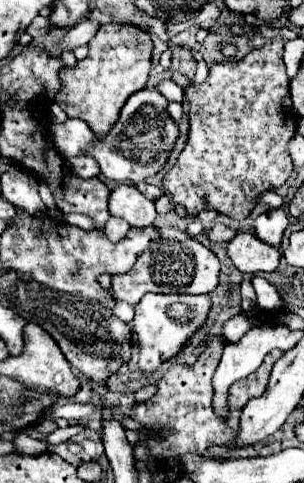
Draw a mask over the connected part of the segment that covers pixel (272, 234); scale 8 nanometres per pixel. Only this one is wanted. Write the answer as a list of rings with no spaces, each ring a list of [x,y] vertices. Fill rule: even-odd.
[[[274,209],[268,213],[262,213],[256,221],[254,221],[254,233],[260,241],[272,245],[272,247],[280,247],[282,243],[282,233],[288,227],[288,217],[284,213],[284,209]]]

